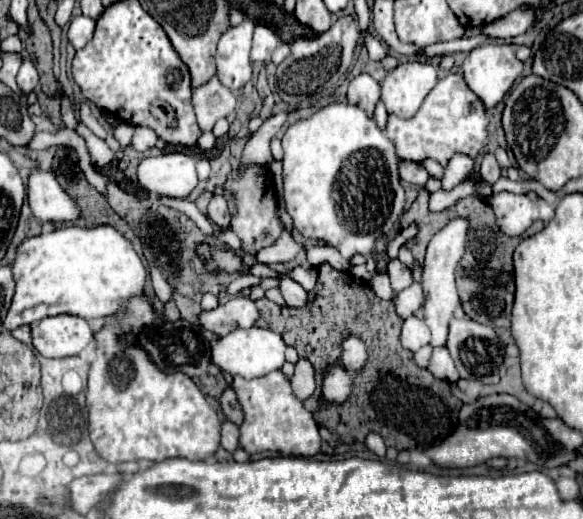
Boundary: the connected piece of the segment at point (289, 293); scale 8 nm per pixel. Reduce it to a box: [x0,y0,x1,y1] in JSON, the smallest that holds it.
[279,278,307,308]

